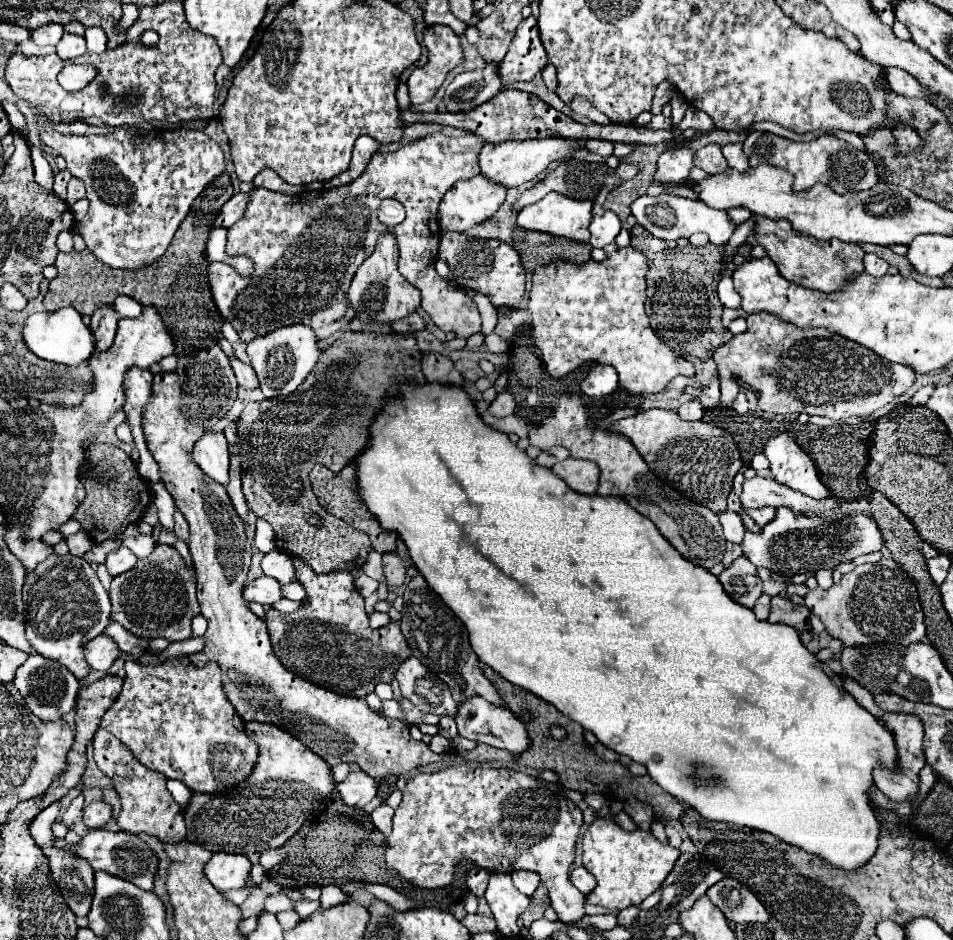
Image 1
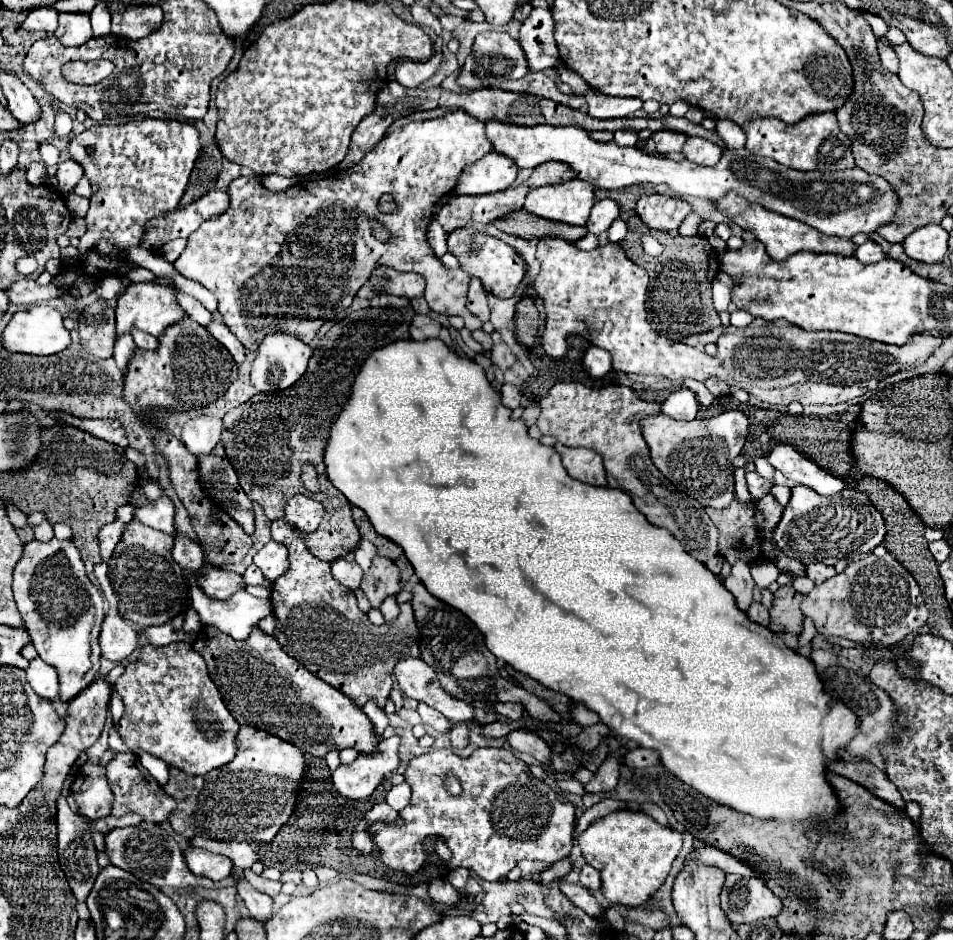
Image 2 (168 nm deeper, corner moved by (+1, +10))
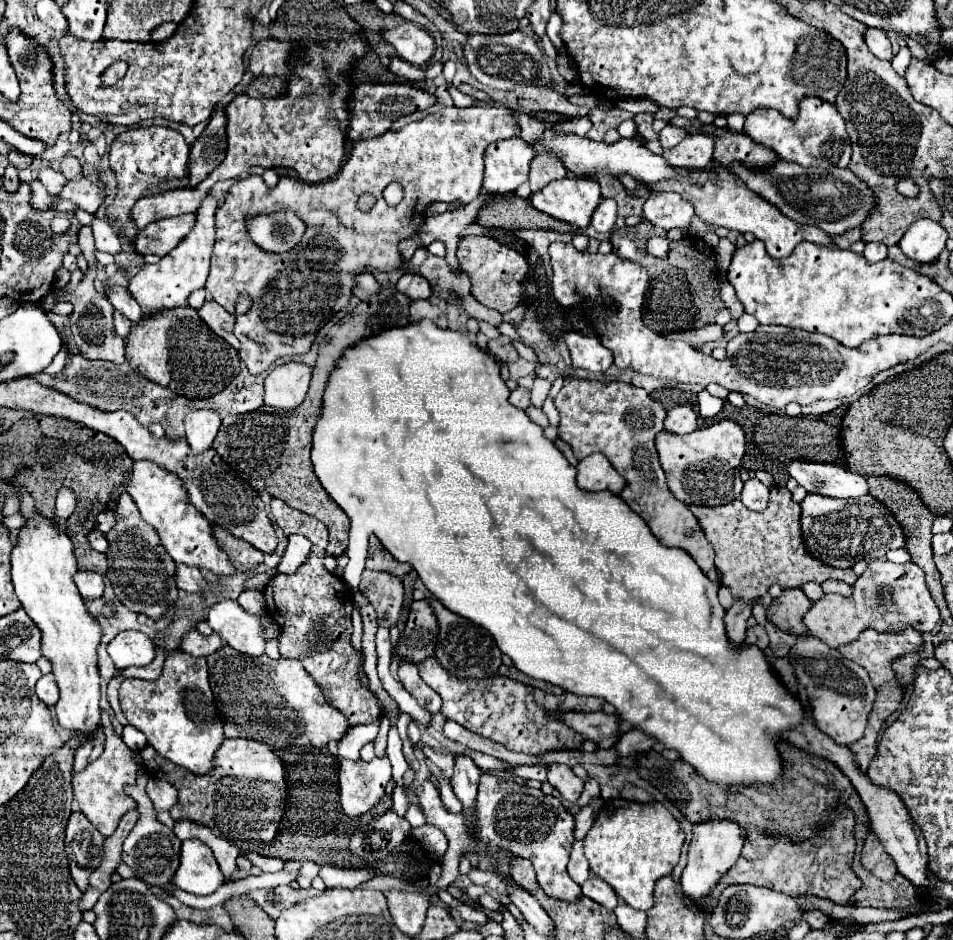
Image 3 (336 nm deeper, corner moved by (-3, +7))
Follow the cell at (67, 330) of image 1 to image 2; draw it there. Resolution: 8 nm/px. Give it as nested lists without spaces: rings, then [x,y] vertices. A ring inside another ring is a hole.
[[[34,305],[30,311],[16,311],[6,325],[2,333],[2,343],[8,351],[18,351],[18,353],[30,353],[30,355],[54,355],[70,347],[72,337],[70,331],[64,327],[64,317],[48,305]]]

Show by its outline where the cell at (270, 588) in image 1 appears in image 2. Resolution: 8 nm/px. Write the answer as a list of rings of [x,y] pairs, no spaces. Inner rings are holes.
[[[204,569],[198,577],[198,585],[212,599],[230,599],[234,591],[246,589],[242,575],[224,569]]]

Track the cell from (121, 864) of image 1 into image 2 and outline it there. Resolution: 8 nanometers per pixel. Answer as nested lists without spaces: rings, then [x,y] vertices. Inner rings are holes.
[[[138,823],[132,827],[116,827],[104,835],[104,843],[106,843],[104,853],[110,857],[112,865],[116,865],[124,871],[130,871],[138,879],[148,881],[156,887],[188,887],[188,885],[192,885],[192,887],[202,885],[208,889],[214,887],[212,879],[196,877],[188,871],[178,843],[172,839],[172,835],[168,835],[164,831],[162,825]]]

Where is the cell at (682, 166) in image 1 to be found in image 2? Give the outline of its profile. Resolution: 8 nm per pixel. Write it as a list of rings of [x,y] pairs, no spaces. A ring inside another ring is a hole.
[[[658,131],[658,133],[652,135],[652,139],[656,141],[656,151],[660,155],[666,155],[666,153],[682,151],[688,135],[678,133],[678,131]]]

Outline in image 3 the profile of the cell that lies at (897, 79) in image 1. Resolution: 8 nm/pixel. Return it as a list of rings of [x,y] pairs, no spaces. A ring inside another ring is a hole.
[[[866,28],[866,46],[870,48],[870,52],[876,56],[876,58],[882,58],[882,60],[892,60],[894,58],[894,50],[892,50],[892,44],[886,36],[886,32],[878,30],[878,28]]]

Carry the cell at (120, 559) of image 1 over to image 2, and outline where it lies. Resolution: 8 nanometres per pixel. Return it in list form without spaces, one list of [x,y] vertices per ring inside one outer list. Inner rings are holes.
[[[114,521],[110,525],[104,525],[98,533],[100,537],[100,551],[102,551],[102,561],[108,561],[118,545],[118,541],[122,541],[122,531],[124,531],[124,523],[122,521]]]

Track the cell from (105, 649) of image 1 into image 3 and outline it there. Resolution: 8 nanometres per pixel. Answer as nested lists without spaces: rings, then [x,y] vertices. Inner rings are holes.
[[[122,632],[108,644],[108,654],[114,660],[116,668],[128,666],[146,666],[154,660],[154,644],[142,632]]]

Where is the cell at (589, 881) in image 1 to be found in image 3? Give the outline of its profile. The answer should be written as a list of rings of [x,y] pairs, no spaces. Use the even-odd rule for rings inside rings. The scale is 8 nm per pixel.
[[[588,878],[584,884],[582,884],[582,894],[592,898],[594,902],[606,906],[606,908],[614,908],[618,904],[618,896],[616,892],[602,880],[602,878]]]

